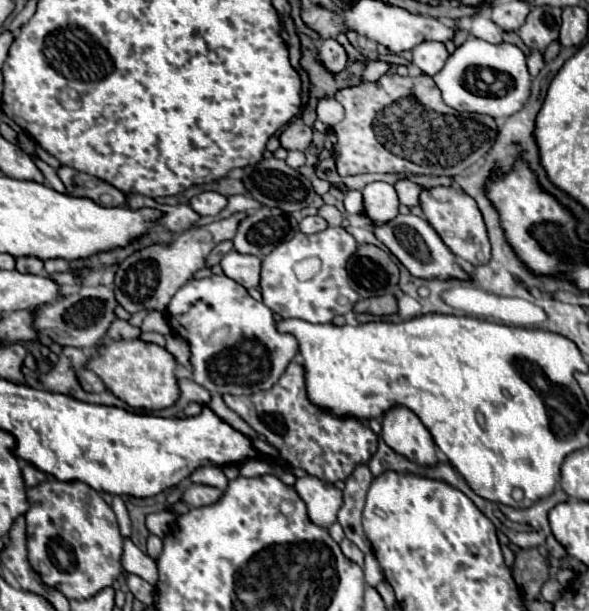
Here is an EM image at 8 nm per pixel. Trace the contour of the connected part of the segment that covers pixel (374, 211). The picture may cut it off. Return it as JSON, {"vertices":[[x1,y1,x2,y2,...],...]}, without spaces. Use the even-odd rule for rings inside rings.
{"vertices":[[372,182,364,188,364,210,360,218,364,218,370,228,376,228,396,218,398,206,400,202,398,202,394,186,386,182]]}

